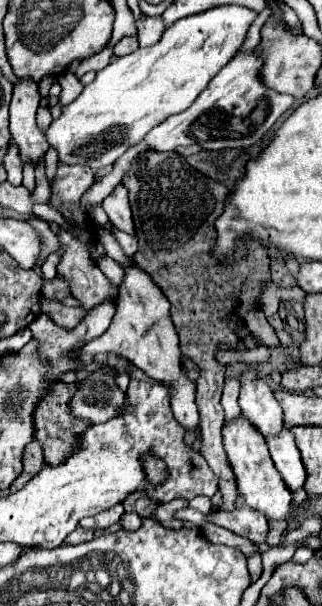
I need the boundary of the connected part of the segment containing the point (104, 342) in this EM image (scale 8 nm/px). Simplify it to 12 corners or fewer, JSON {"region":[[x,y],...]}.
{"region":[[134,264],[110,328],[82,354],[116,354],[170,388],[174,420],[200,438],[170,302]]}

